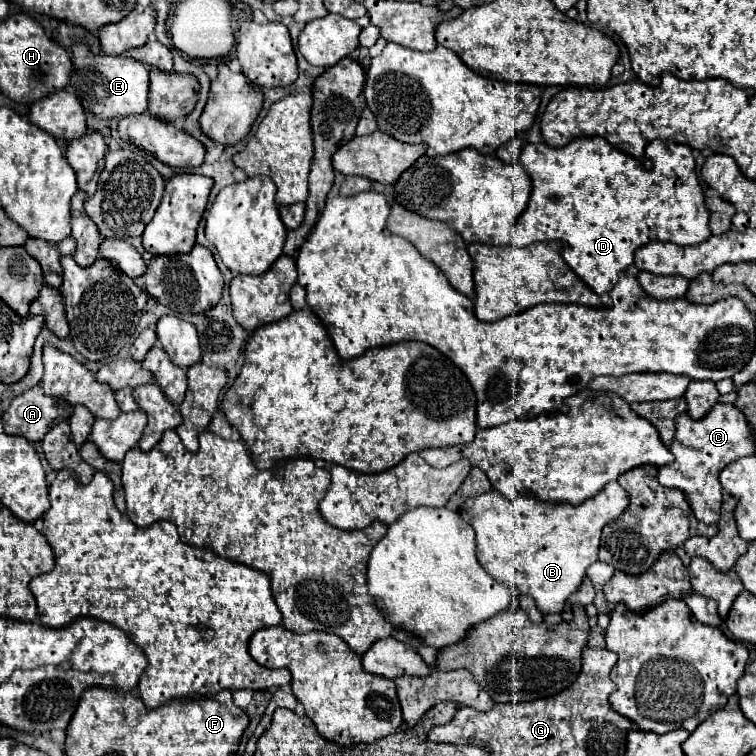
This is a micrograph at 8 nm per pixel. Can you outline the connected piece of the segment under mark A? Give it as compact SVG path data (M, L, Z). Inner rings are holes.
M37 384L19 394L7 412L1 416L7 434L19 434L29 442L43 440L49 428L71 416L71 406L65 400L47 396Z

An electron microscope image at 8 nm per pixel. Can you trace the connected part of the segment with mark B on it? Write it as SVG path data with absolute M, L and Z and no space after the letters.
M615 482L607 484L597 496L583 500L581 504L559 504L541 500L531 492L521 492L515 500L509 500L497 490L489 490L477 496L471 496L461 506L459 514L473 526L477 534L477 560L481 566L499 582L511 586L517 594L529 594L535 598L537 608L543 614L563 612L565 600L581 586L585 570L597 562L601 530L609 520L615 520L629 506L629 494Z

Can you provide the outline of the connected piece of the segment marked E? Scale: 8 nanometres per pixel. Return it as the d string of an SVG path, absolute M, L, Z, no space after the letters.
M75 44L71 48L73 72L67 84L67 90L73 92L83 108L89 108L99 118L117 118L139 114L147 110L147 88L149 88L149 68L133 60L125 54L107 56L107 54L93 54L87 44Z

